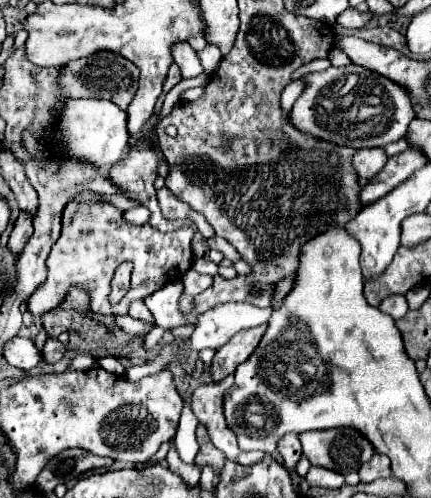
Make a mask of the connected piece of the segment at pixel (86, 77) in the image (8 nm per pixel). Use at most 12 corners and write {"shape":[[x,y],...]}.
{"shape":[[113,51],[59,69],[67,97],[107,99],[123,111],[139,69]]}

